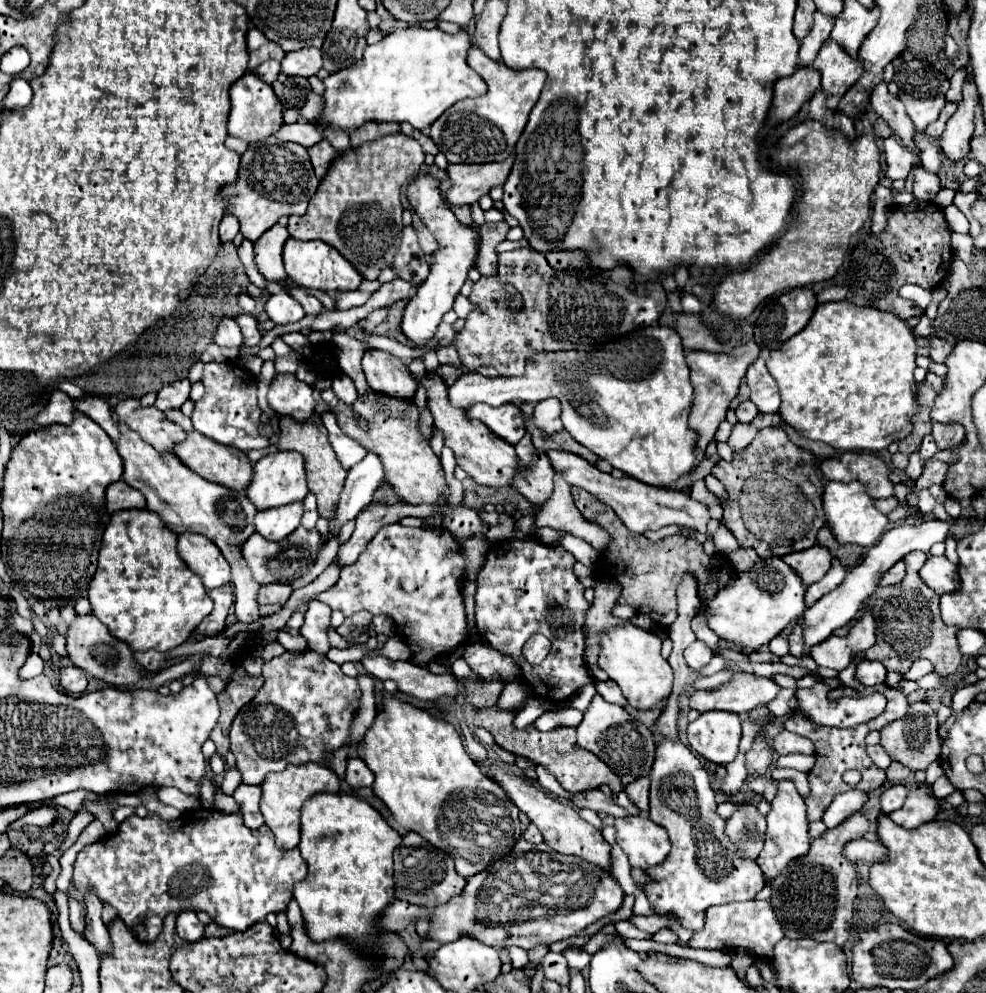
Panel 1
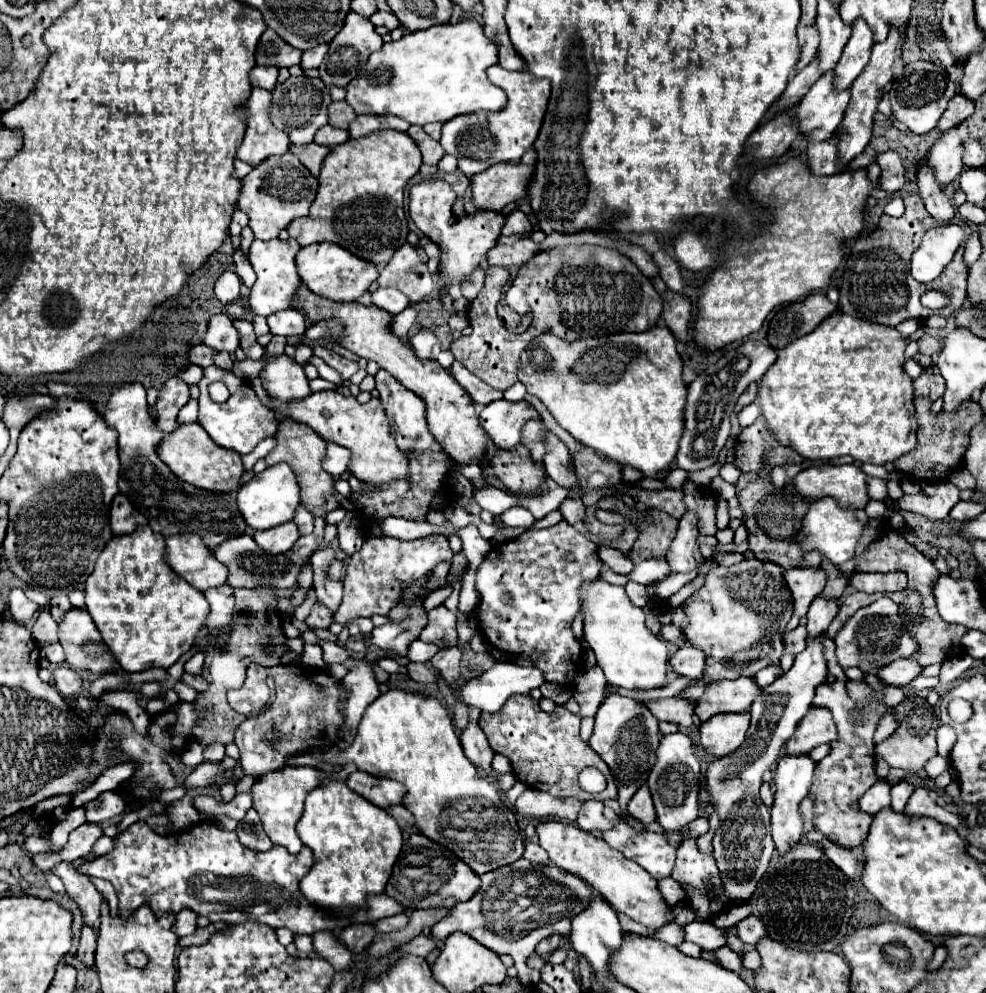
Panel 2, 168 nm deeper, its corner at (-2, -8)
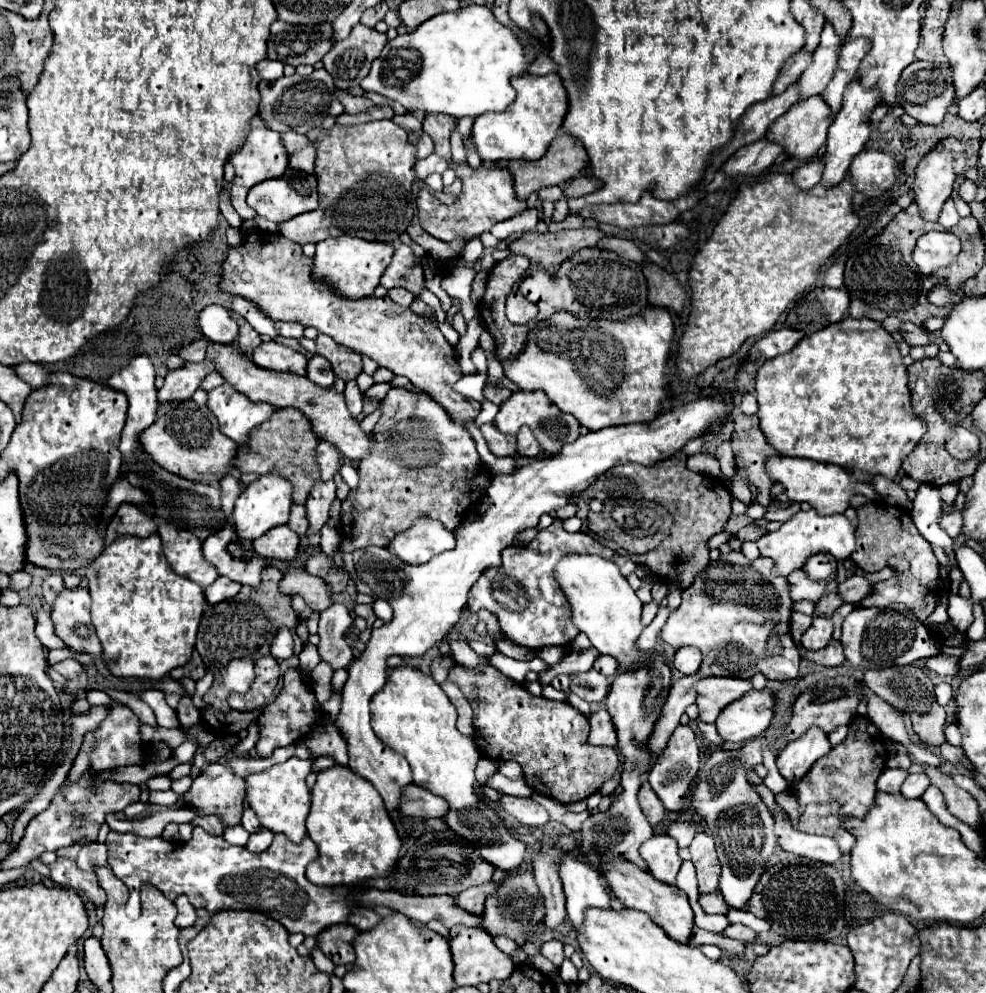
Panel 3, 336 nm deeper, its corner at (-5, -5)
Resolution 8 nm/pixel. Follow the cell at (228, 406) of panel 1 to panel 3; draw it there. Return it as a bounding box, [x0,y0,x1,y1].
[207,381,275,445]

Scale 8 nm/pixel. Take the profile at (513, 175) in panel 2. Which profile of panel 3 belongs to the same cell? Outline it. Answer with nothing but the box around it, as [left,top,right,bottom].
[505,133,587,199]

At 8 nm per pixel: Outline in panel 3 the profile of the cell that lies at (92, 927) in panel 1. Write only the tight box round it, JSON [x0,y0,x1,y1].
[49,859,105,907]

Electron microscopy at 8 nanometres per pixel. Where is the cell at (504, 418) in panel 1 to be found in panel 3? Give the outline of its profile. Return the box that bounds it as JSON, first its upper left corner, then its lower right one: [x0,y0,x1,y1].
[493,391,579,453]

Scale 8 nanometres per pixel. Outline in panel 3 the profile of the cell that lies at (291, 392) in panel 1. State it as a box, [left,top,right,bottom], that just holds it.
[251,341,307,377]

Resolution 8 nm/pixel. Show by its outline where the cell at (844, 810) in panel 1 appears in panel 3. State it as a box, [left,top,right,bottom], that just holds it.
[877,769,909,793]

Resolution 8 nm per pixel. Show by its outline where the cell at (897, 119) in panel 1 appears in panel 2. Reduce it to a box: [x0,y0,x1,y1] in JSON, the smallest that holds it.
[918,162,956,222]

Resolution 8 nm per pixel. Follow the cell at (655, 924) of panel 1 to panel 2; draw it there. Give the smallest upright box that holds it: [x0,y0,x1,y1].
[682,922,726,950]

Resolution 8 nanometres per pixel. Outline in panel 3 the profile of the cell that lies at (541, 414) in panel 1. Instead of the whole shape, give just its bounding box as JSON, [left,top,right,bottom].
[517,427,539,459]

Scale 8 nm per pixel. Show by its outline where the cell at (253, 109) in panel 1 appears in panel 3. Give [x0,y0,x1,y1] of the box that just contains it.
[229,115,289,219]

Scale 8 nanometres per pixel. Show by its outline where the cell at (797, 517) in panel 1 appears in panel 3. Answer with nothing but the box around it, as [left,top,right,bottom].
[803,553,837,581]

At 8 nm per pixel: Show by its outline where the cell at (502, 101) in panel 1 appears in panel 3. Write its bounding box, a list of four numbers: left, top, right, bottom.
[471,73,567,163]

